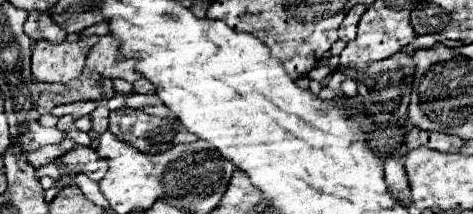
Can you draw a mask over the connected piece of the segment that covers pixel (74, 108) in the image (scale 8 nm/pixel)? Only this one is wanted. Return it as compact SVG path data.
M79 101L56 106L52 114L56 116L71 115L75 120L93 112L97 107L96 101Z

